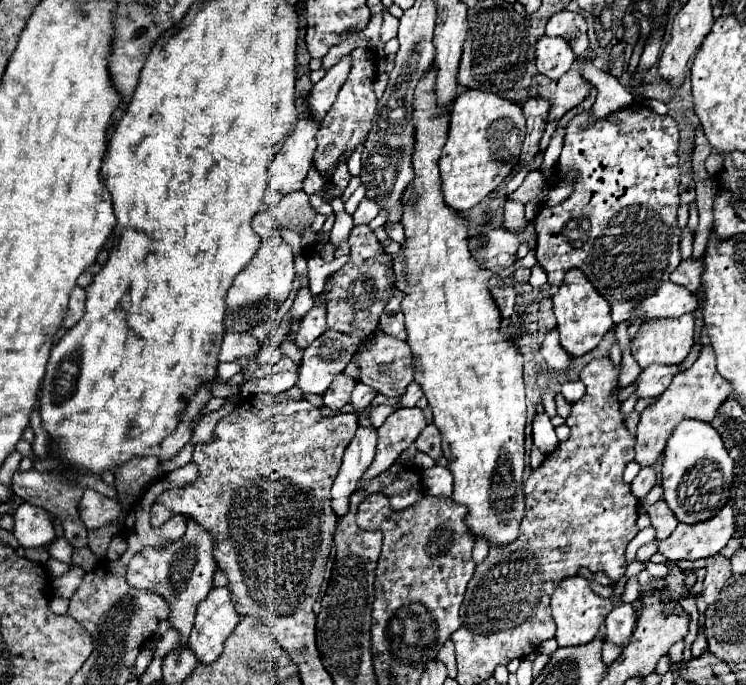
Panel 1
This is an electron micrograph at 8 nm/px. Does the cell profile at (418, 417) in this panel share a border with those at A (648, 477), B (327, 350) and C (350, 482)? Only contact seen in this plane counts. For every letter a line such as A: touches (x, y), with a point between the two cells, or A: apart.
A: apart
B: apart
C: touches (374, 457)

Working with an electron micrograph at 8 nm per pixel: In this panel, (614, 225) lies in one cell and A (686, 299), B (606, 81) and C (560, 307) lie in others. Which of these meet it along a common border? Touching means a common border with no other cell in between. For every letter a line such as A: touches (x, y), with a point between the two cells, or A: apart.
A: touches (645, 297)
B: touches (608, 114)
C: touches (592, 285)

